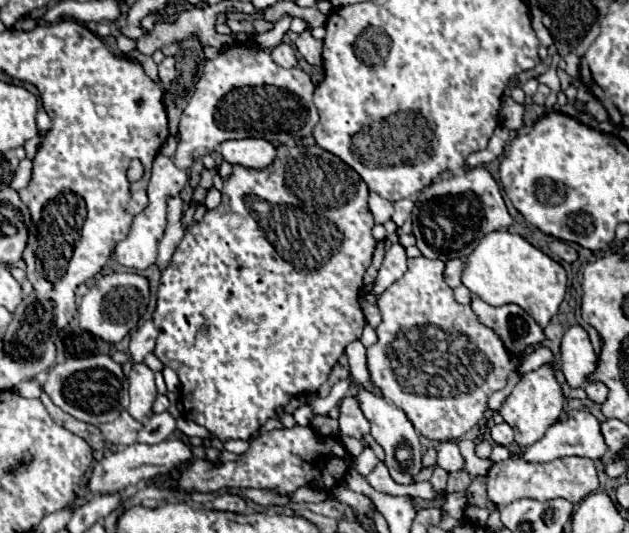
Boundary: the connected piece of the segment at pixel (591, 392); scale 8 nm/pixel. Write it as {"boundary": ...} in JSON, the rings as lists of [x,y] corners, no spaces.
{"boundary":[[[587,382],[585,392],[587,392],[587,396],[589,396],[593,402],[603,404],[605,398],[607,398],[607,392],[609,392],[609,390],[607,390],[607,386],[605,386],[603,382]]]}

